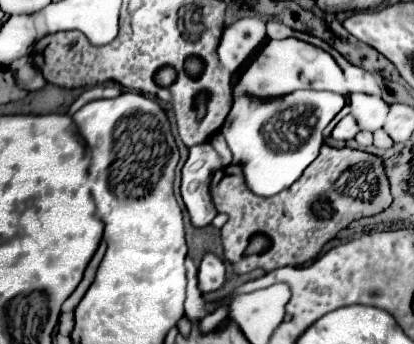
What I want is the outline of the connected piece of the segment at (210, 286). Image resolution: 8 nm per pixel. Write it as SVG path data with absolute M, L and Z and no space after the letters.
M205 254L199 266L199 290L203 294L221 290L227 282L227 270L221 258L215 254Z

